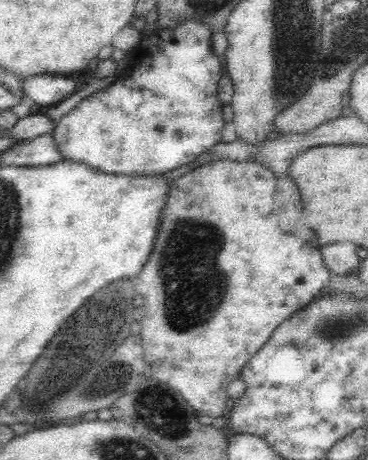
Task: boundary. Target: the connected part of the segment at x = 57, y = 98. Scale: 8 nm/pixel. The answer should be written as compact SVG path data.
M38 75L26 77L23 81L23 94L34 100L37 106L53 106L68 98L78 88L72 78L58 75Z

